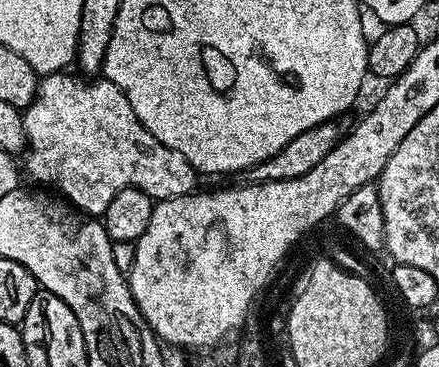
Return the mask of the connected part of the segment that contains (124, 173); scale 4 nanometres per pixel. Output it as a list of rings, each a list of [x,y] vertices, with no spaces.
[[[69,74],[45,75],[37,84],[35,97],[23,111],[28,147],[23,158],[25,167],[35,182],[50,183],[51,186],[58,187],[62,191],[60,194],[78,212],[90,217],[104,216],[107,205],[111,205],[111,197],[128,187],[147,193],[155,201],[194,194],[198,186],[198,172],[193,170],[183,153],[175,153],[175,149],[160,143],[140,123],[135,117],[135,109],[131,109],[131,101],[127,101],[119,85],[104,77],[86,81]]]

